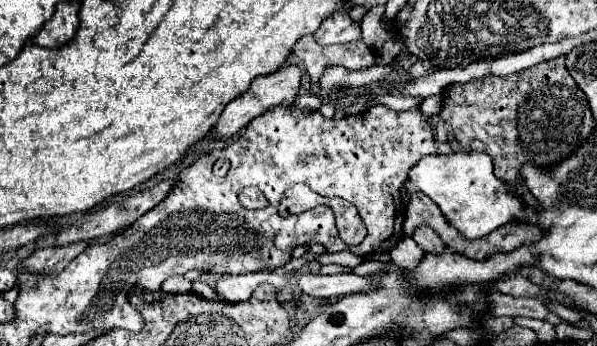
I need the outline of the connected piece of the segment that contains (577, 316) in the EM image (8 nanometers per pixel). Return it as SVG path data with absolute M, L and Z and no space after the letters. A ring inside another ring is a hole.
M545 303L555 315L559 315L561 319L565 319L565 321L569 321L569 323L579 323L581 321L581 313L577 311L577 309L567 309L567 307L563 307L563 305L559 305L559 303Z

